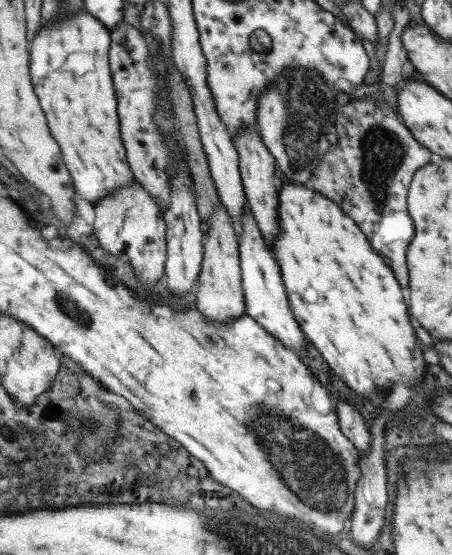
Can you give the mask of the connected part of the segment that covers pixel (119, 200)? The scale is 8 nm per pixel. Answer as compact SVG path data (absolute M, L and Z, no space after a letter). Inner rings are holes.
M134 180L95 204L94 212L93 225L99 244L109 254L125 254L128 257L135 269L137 280L140 280L137 291L143 297L149 296L159 280L165 276L168 259L168 226L158 202L138 180Z

